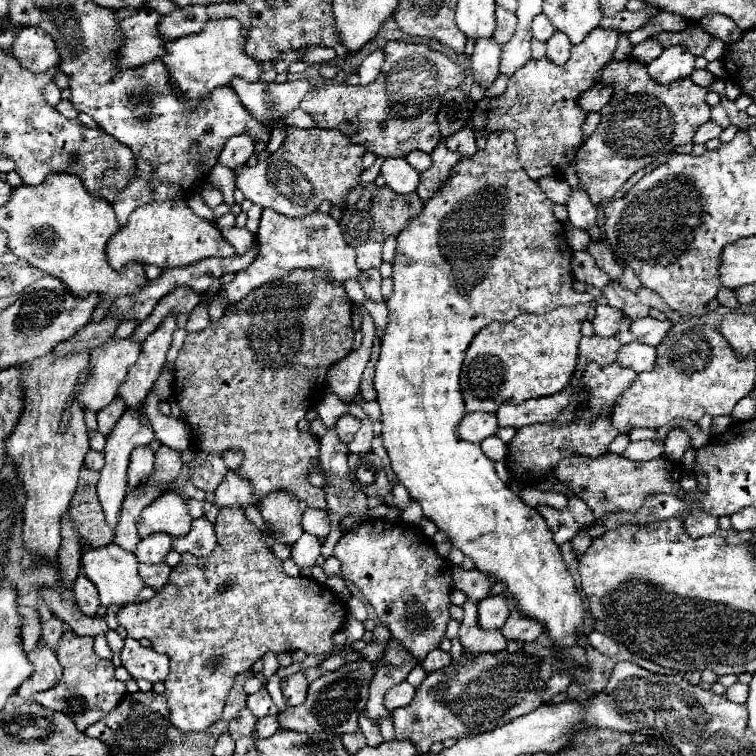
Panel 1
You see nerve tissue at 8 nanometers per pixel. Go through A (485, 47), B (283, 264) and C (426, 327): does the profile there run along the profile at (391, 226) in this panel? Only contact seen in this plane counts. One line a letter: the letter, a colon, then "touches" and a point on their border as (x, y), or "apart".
A: apart
B: touches (349, 246)
C: touches (412, 219)

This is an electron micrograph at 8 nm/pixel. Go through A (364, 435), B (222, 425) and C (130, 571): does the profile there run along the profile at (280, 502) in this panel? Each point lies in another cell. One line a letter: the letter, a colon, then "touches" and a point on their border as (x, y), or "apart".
A: apart
B: touches (285, 492)
C: apart

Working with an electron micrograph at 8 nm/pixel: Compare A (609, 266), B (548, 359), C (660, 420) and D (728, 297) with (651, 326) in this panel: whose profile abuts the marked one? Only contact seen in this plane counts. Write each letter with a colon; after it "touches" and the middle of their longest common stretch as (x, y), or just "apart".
A: apart
B: apart
C: touches (664, 336)
D: apart

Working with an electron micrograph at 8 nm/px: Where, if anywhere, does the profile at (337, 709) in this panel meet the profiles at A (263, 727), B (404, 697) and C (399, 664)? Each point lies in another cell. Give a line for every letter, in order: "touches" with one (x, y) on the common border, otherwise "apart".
A: touches (279, 722)
B: apart
C: touches (369, 687)

